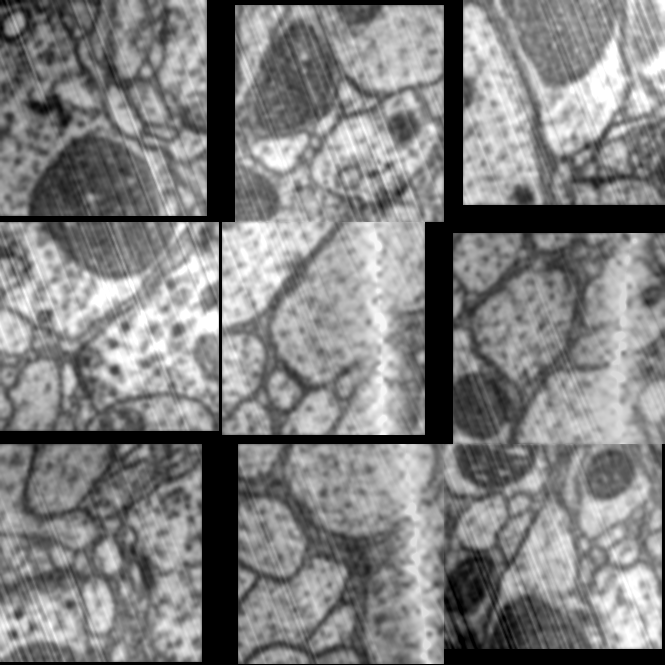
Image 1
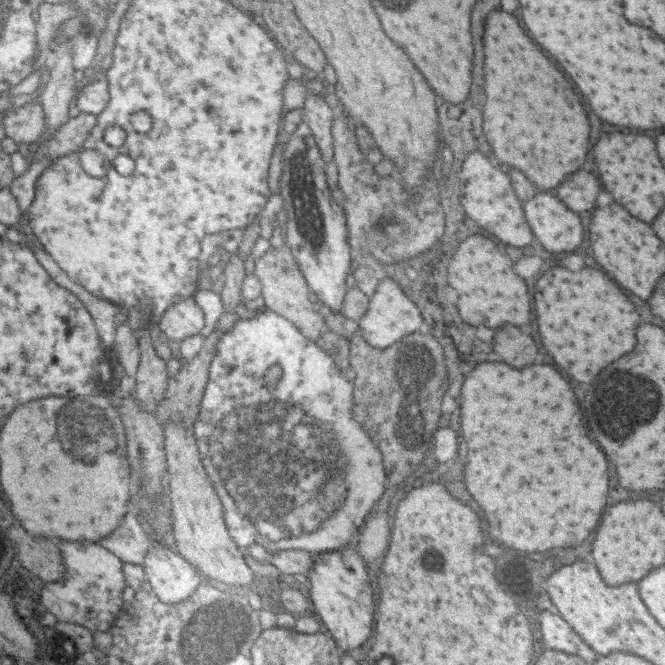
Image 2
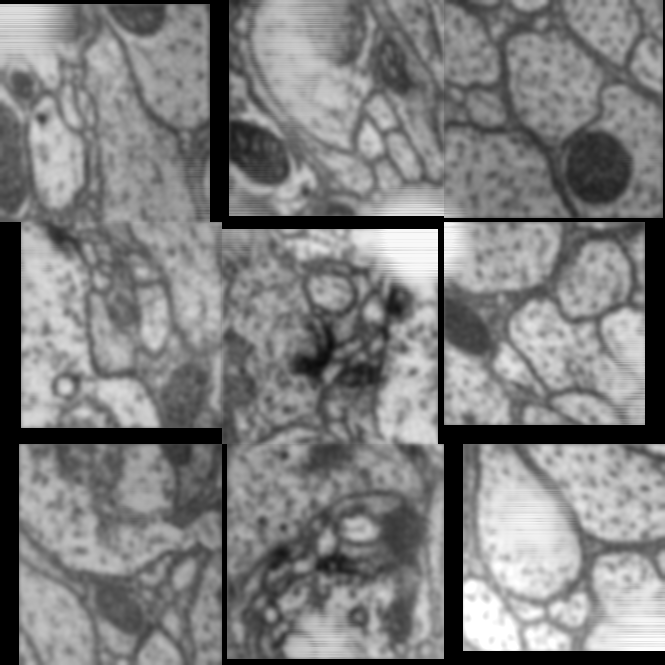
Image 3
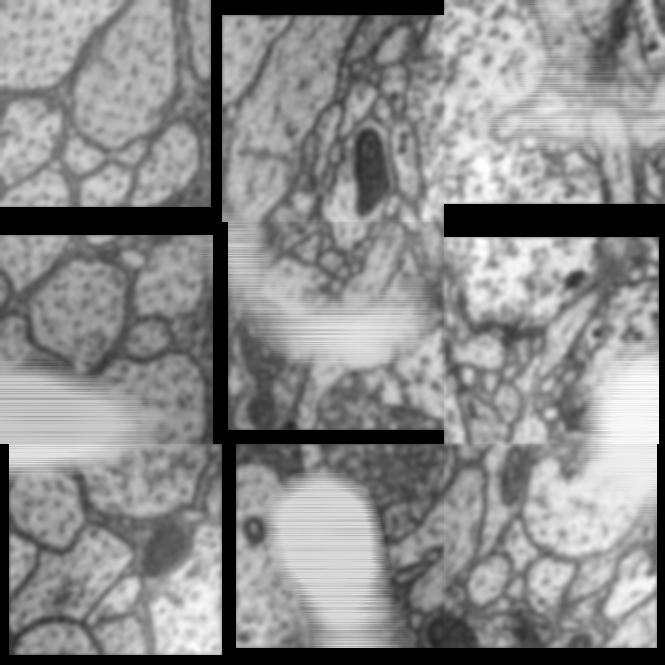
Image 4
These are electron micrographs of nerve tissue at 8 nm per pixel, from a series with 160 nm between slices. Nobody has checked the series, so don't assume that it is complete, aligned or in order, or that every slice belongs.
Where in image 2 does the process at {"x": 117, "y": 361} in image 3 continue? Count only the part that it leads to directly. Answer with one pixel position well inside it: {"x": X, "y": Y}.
{"x": 286, "y": 291}

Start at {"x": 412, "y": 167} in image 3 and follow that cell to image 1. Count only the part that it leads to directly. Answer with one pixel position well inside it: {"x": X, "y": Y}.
{"x": 279, "y": 153}

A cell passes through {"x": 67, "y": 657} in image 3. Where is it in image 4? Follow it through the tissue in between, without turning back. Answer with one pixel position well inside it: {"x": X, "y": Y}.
{"x": 454, "y": 538}

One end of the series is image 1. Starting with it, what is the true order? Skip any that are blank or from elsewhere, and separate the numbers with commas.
1, 2, 4, 3

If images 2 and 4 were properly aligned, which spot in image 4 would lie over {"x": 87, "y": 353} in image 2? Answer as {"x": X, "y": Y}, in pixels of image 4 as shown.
{"x": 567, "y": 389}

